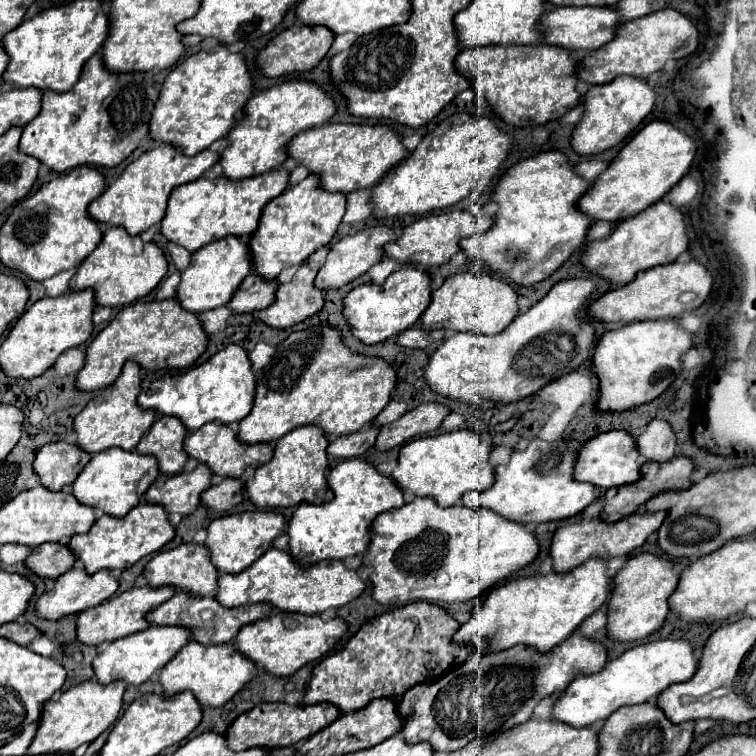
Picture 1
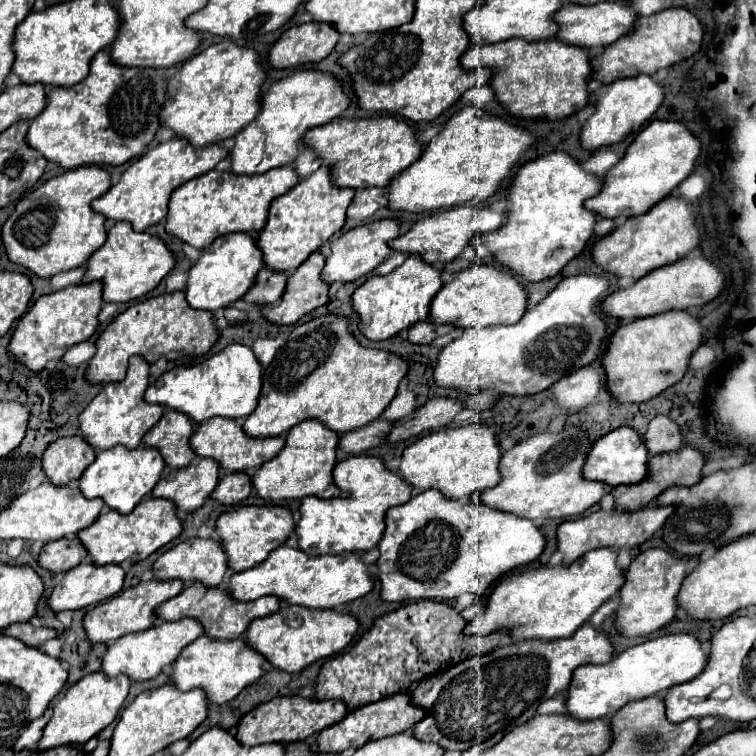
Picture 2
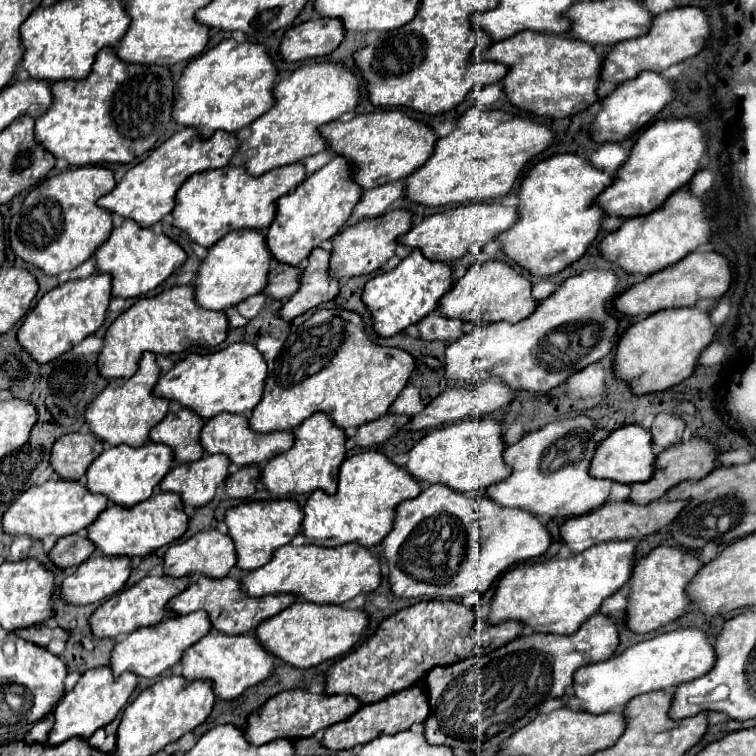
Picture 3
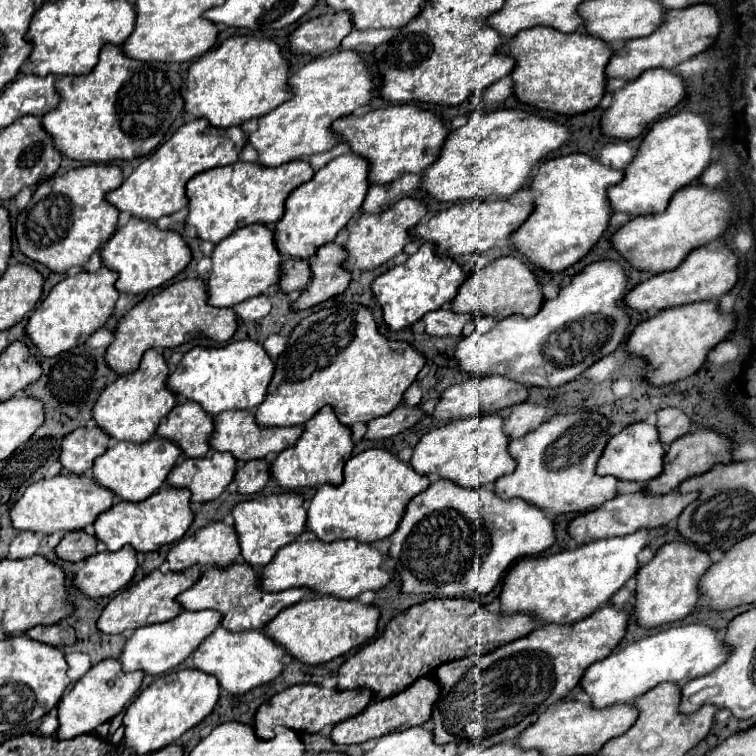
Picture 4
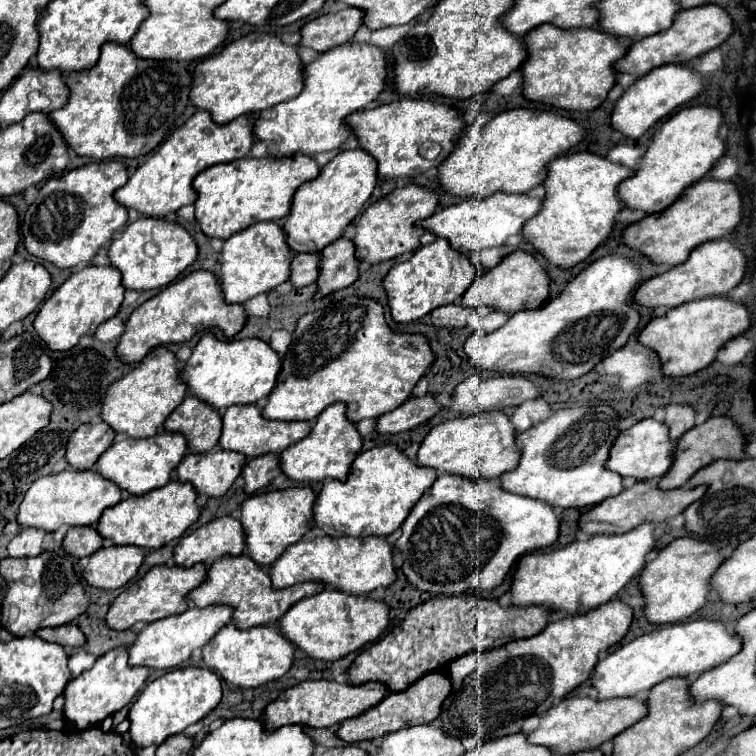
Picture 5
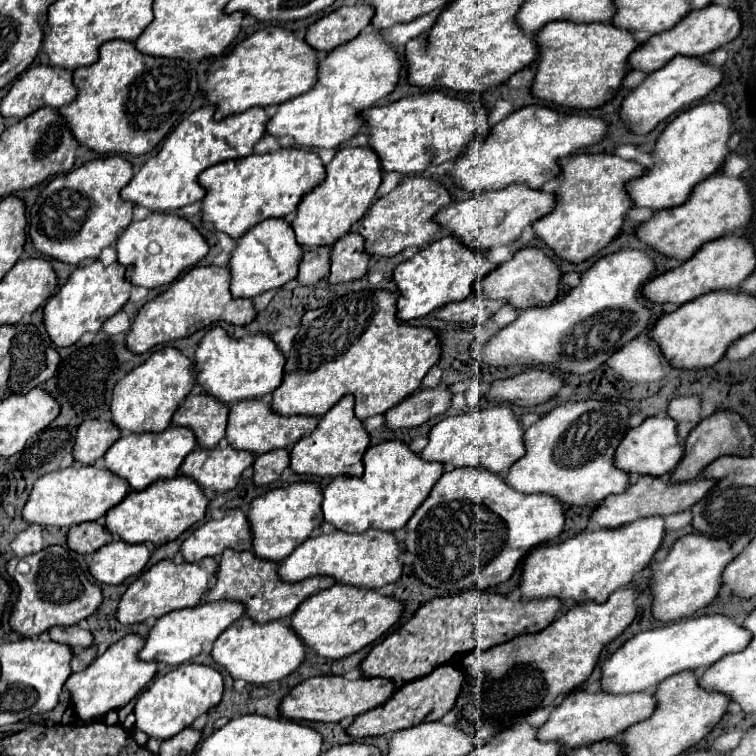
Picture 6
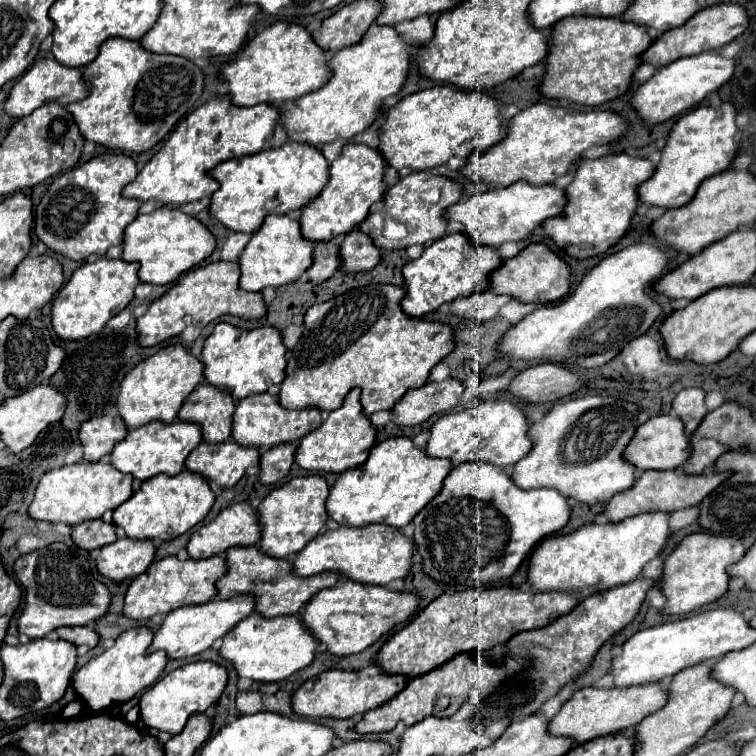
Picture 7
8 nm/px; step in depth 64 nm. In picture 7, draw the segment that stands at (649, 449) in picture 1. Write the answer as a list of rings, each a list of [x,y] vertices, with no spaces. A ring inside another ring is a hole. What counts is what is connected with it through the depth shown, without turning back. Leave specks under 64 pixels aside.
[[[702,388],[682,390],[672,402],[672,412],[682,418],[682,422],[686,424],[686,434],[692,436],[702,418],[708,414],[708,408],[704,404],[704,390]]]

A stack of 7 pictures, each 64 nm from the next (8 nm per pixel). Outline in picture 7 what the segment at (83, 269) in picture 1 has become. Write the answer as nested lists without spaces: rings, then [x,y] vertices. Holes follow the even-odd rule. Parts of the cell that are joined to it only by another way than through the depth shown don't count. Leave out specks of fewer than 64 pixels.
[[[158,208],[150,214],[140,214],[128,228],[124,236],[124,254],[122,260],[126,262],[140,262],[140,280],[148,284],[170,284],[178,280],[182,274],[196,268],[204,262],[216,248],[216,236],[194,216],[182,212],[180,208]]]

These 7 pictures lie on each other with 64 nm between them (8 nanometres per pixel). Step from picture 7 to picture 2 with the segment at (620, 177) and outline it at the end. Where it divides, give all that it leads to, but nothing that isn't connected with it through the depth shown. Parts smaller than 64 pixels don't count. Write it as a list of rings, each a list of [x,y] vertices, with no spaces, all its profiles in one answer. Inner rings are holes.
[[[552,152],[526,162],[510,186],[508,222],[500,230],[482,236],[490,252],[530,282],[556,276],[572,258],[576,258],[594,236],[596,214],[586,210],[584,202],[602,190],[602,178],[586,172],[578,160],[566,152]]]

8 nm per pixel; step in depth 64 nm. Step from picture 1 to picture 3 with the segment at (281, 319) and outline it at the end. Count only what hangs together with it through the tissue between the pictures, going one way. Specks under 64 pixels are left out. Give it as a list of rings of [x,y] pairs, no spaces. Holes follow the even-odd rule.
[[[324,248],[312,250],[310,258],[304,264],[298,292],[288,298],[288,302],[280,310],[280,316],[284,320],[292,320],[310,308],[332,300],[340,292],[340,280],[336,280],[336,276],[328,272],[330,256],[332,252]]]

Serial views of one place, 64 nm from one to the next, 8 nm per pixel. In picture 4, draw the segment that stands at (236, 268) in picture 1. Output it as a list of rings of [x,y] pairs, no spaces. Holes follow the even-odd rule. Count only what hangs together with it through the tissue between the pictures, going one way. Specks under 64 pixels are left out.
[[[250,224],[238,228],[212,252],[212,272],[208,274],[208,300],[212,306],[230,308],[252,296],[260,296],[270,286],[278,284],[282,254],[274,244],[274,228],[264,224]]]

